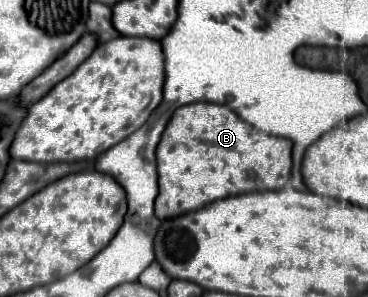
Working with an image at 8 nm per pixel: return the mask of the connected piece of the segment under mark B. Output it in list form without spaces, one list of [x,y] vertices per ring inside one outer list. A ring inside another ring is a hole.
[[[196,102],[180,106],[156,148],[158,186],[156,218],[174,218],[204,208],[204,204],[262,190],[282,190],[292,174],[292,142],[260,132],[242,122],[228,106]],[[254,172],[254,178],[248,174]]]

